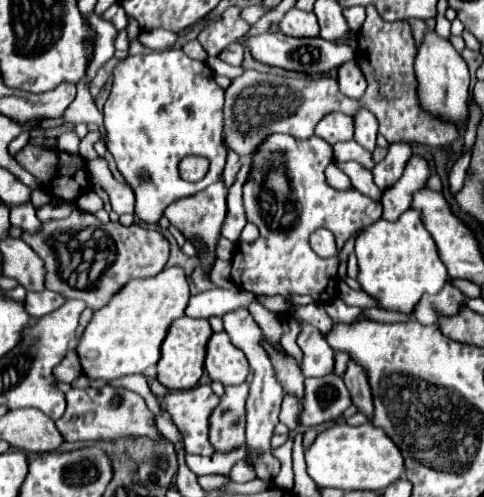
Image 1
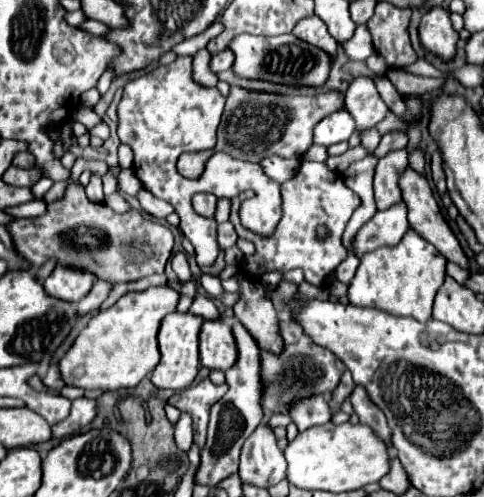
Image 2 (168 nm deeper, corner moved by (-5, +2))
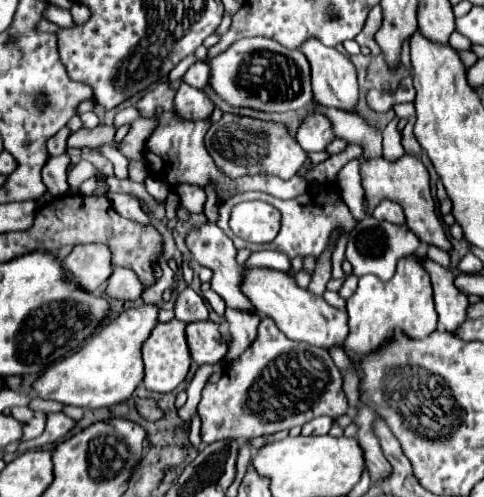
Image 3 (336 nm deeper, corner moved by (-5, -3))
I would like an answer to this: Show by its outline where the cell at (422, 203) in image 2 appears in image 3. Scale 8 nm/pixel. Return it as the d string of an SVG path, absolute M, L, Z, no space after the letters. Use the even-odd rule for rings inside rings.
M410 154L400 156L398 160L390 162L384 160L384 156L378 158L360 158L360 176L362 176L362 188L364 188L364 198L368 200L368 216L374 212L374 208L382 202L382 200L392 200L396 204L402 206L404 216L406 216L406 224L408 228L426 244L434 244L438 248L450 250L450 242L444 234L442 222L436 216L436 204L430 192L430 178L428 178L428 170L424 168L424 164L420 160L416 160Z

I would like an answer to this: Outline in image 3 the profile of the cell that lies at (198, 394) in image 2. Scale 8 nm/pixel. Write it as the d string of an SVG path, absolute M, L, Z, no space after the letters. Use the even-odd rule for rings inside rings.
M262 318L250 348L226 366L222 378L216 384L208 382L204 386L202 400L198 404L204 444L224 438L248 440L256 436L272 436L280 430L302 426L318 416L336 420L346 412L348 400L342 390L342 374L332 362L328 350L292 342L270 318Z

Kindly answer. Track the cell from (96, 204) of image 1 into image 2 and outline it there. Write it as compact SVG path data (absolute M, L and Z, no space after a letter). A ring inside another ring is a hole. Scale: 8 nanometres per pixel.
M95 173L91 174L90 185L88 185L88 187L85 187L85 192L87 197L92 202L96 203L104 202L102 179Z

